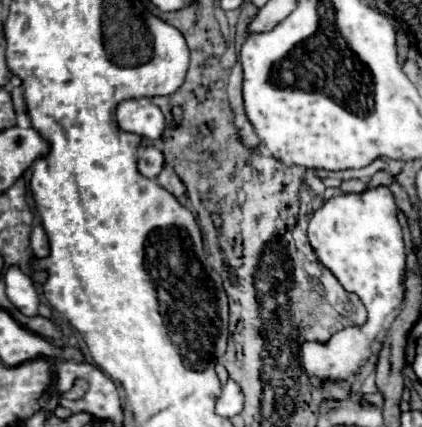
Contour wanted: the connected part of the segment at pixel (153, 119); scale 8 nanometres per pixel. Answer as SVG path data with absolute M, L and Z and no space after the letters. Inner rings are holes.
M147 98L123 100L117 106L117 124L121 130L149 140L157 140L165 130L161 108L151 104Z

